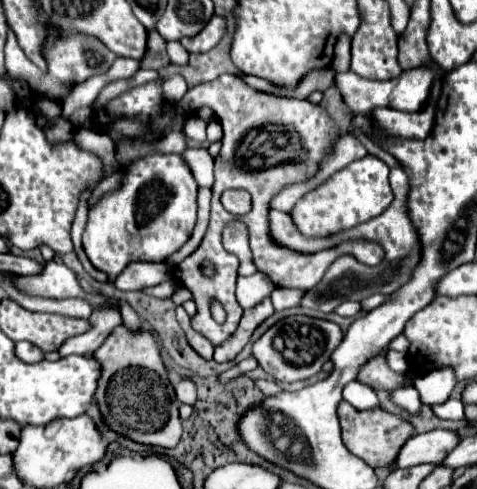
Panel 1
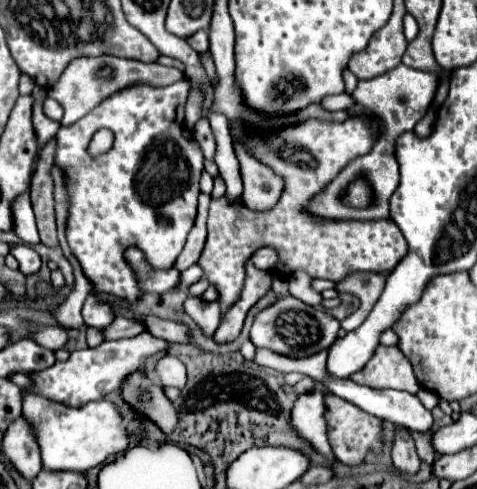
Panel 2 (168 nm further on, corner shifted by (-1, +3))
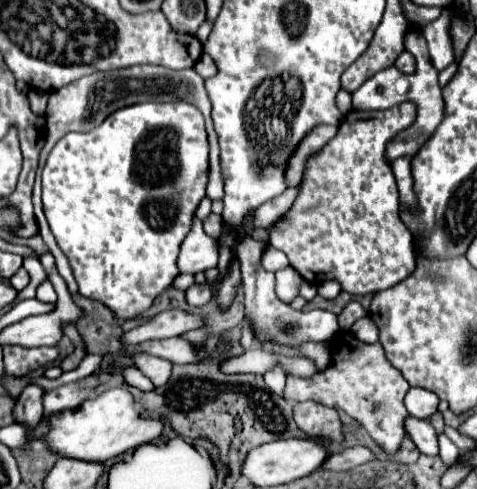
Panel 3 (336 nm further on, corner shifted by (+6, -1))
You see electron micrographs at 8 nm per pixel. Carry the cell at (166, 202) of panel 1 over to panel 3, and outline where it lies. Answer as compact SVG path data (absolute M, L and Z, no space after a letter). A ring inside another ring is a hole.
M185 101L139 103L139 105L123 107L121 111L115 111L113 115L109 115L109 119L105 119L105 123L101 123L97 129L93 129L89 133L65 135L65 139L61 139L53 147L53 151L47 159L47 165L43 169L43 205L45 205L45 217L49 221L51 233L55 235L57 245L67 255L67 259L75 271L75 279L79 283L79 293L105 303L121 319L133 319L133 317L139 317L141 313L145 313L153 305L155 297L161 291L165 291L167 287L171 287L173 279L179 275L179 269L177 269L179 247L181 247L185 235L189 233L195 209L199 207L201 199L205 197L207 177L209 177L209 141L207 141L207 133L205 133L205 121L203 121L203 115Z

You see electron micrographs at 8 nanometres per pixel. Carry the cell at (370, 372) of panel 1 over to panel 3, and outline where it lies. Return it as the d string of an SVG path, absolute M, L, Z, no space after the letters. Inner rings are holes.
M339 331L331 339L329 351L331 351L331 363L317 375L309 379L287 375L283 397L295 403L311 399L333 409L343 409L347 415L359 421L387 453L395 453L405 435L403 421L405 417L409 417L403 405L403 397L409 391L407 379L387 361L385 351L379 343L363 343L349 331Z

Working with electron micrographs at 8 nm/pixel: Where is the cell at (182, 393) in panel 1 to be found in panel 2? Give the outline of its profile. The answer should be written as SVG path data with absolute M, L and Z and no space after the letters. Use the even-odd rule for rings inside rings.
M162 357L156 365L156 373L160 377L160 383L164 387L178 387L178 389L184 389L184 383L186 383L186 367L180 359L176 357Z

